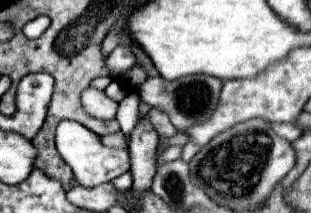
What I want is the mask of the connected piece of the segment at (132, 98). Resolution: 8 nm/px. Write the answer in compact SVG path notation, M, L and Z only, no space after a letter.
M138 91L128 93L128 95L120 101L116 119L118 119L120 129L122 129L122 133L124 133L126 137L132 133L132 127L136 127L136 123L138 123L138 103L140 103Z

